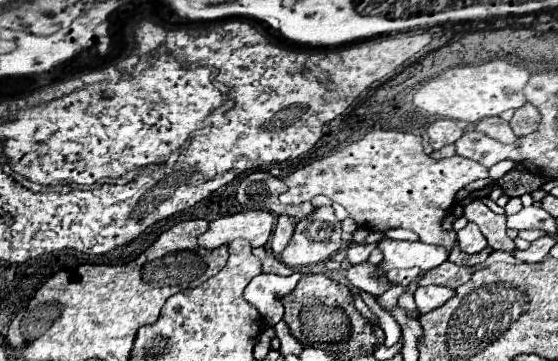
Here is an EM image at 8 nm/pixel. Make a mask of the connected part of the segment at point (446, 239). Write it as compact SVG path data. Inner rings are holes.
M368 130L362 140L326 156L326 178L306 182L306 178L302 178L302 168L294 170L286 178L288 190L280 194L280 202L300 204L312 200L316 194L324 194L332 202L342 204L356 224L366 230L386 232L392 228L406 228L416 232L422 242L444 246L451 252L456 232L442 230L440 222L452 212L456 192L480 178L488 178L486 166L462 156L436 160L424 152L420 136L416 134L400 130Z

